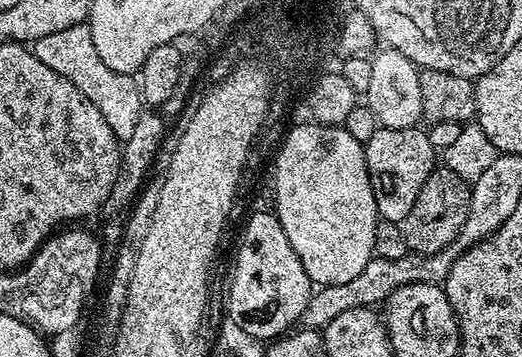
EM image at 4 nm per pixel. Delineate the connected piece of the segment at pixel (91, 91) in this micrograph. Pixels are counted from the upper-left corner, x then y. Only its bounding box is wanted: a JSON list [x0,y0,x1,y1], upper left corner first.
[31,21,145,143]

